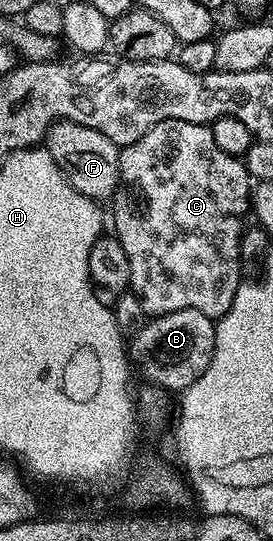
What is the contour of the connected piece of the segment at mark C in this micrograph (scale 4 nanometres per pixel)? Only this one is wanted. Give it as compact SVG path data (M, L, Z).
M164 120L155 126L151 126L151 130L147 130L147 134L143 134L135 142L124 145L120 149L120 154L121 182L111 200L114 228L112 228L112 231L123 246L123 251L127 253L127 262L131 266L129 286L141 300L146 317L152 318L171 314L175 310L199 310L199 314L207 314L214 318L220 318L223 314L227 314L227 310L237 293L237 287L243 282L240 240L245 215L251 208L251 177L249 171L245 169L244 159L231 154L223 154L223 150L219 150L219 145L215 142L215 134L210 125L192 124L182 120Z

